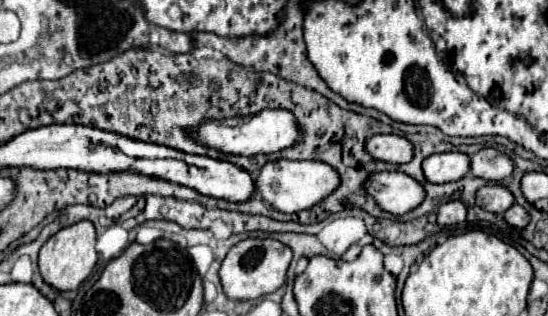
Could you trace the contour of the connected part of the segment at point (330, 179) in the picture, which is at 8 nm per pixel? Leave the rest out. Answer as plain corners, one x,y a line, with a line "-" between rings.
272,161
266,163
256,177
256,189
274,209
282,213
298,213
318,205
322,199
326,199
326,195
332,195
338,189
338,183
338,171
334,171
334,167
328,163
318,161

